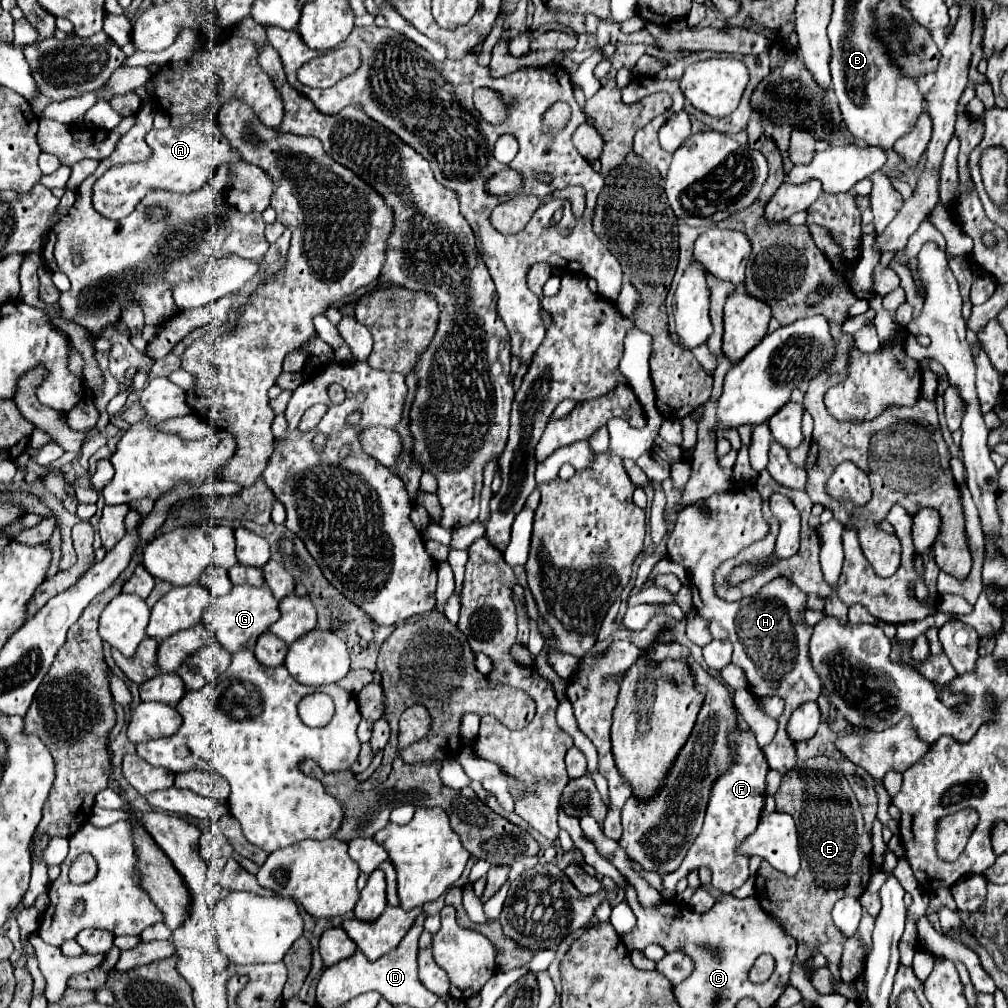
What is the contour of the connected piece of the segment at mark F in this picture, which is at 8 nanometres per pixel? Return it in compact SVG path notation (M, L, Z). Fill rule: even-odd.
M736 726L728 736L728 748L730 748L734 760L732 760L730 768L710 788L710 802L708 802L704 826L702 826L698 838L690 846L680 868L662 878L664 880L664 892L662 892L664 900L674 896L674 886L680 882L680 878L686 878L688 872L698 870L702 864L712 870L712 886L722 890L724 894L730 894L732 890L740 888L748 880L750 856L740 854L738 848L742 846L742 840L746 840L746 836L754 834L754 830L760 822L760 816L764 810L764 800L766 800L768 764L756 742L756 734L750 728L744 730L742 726Z

